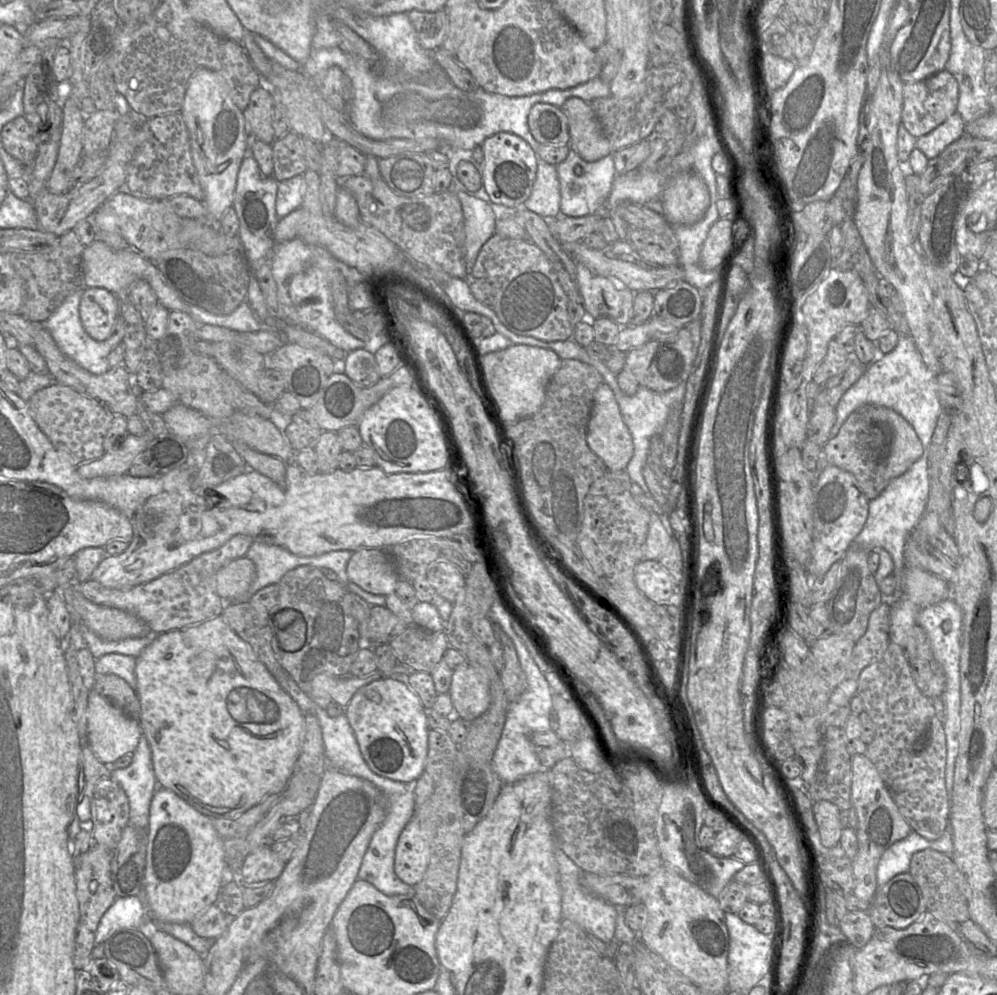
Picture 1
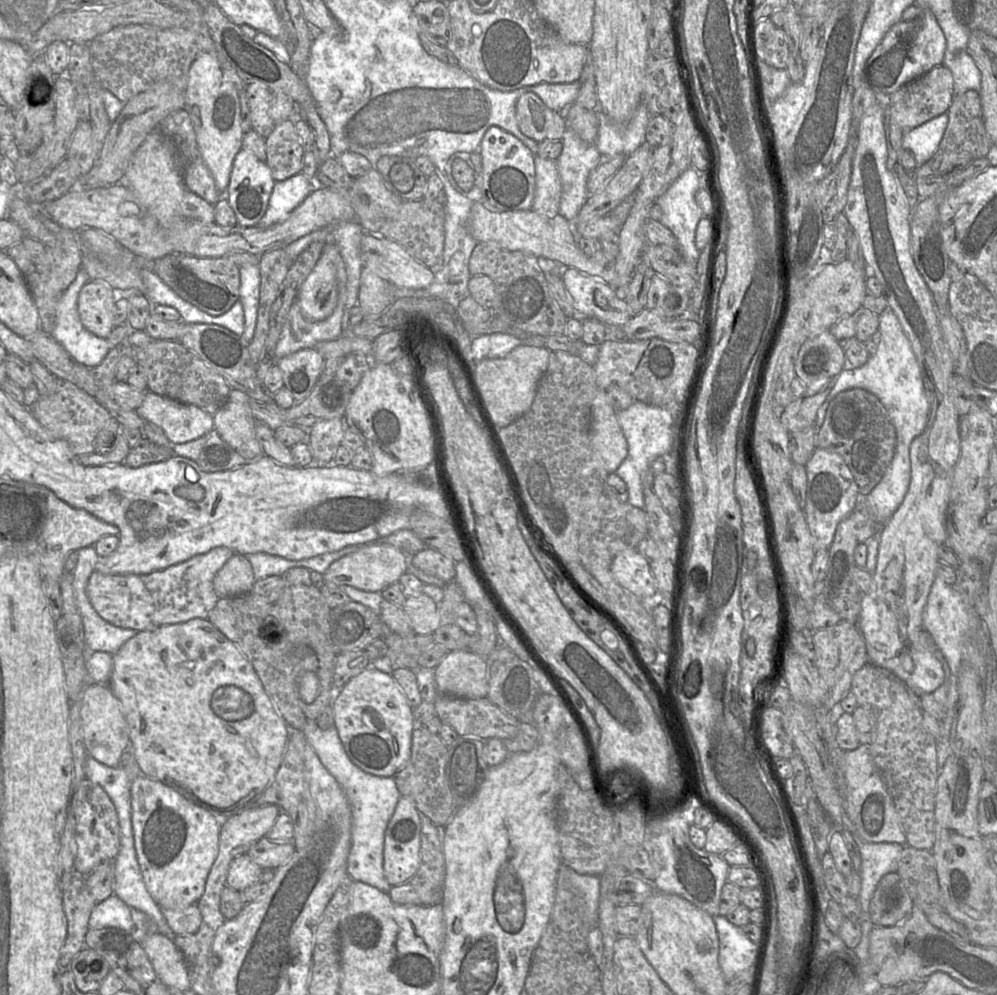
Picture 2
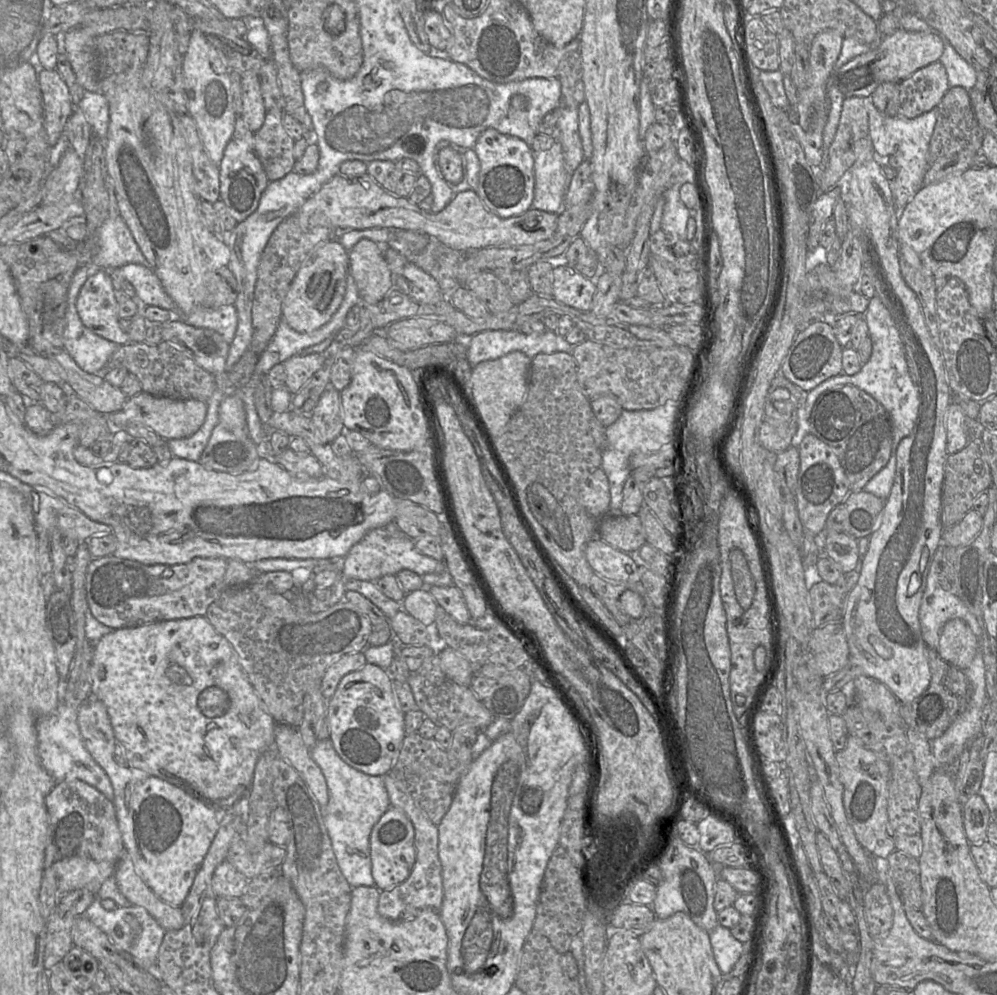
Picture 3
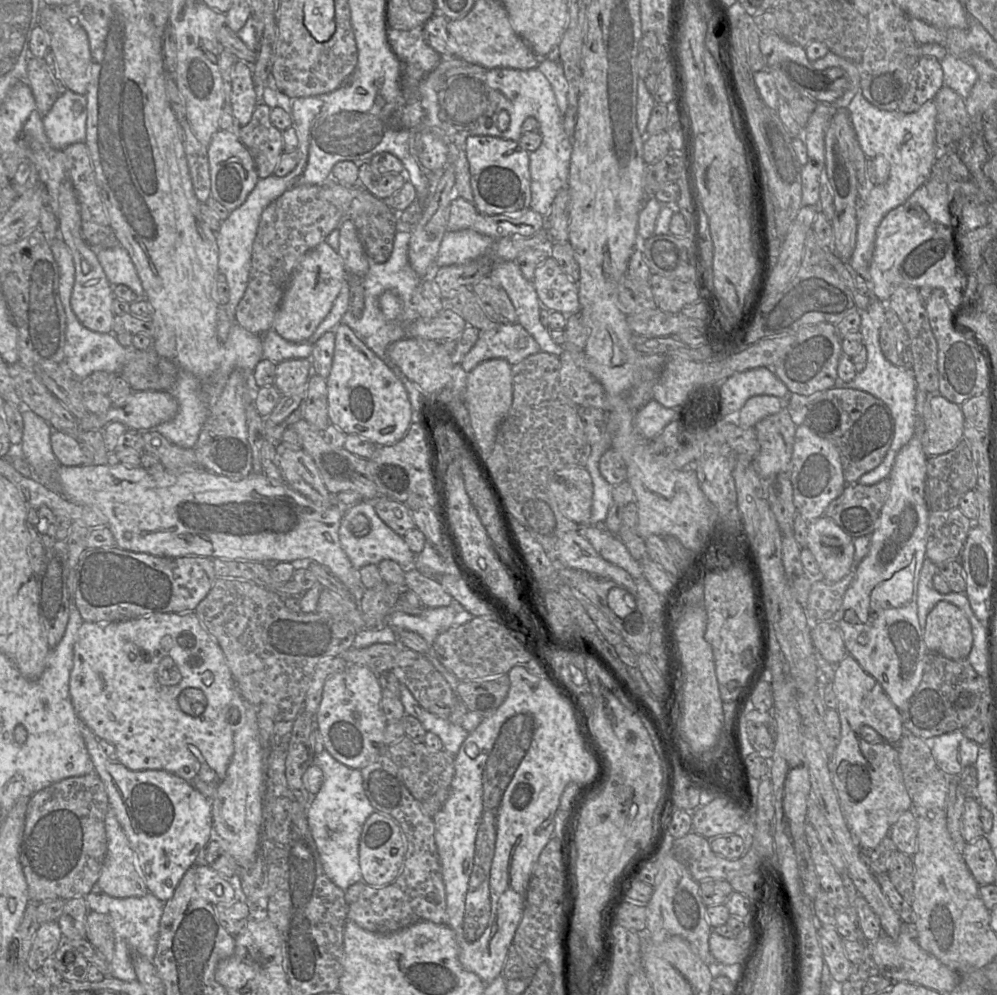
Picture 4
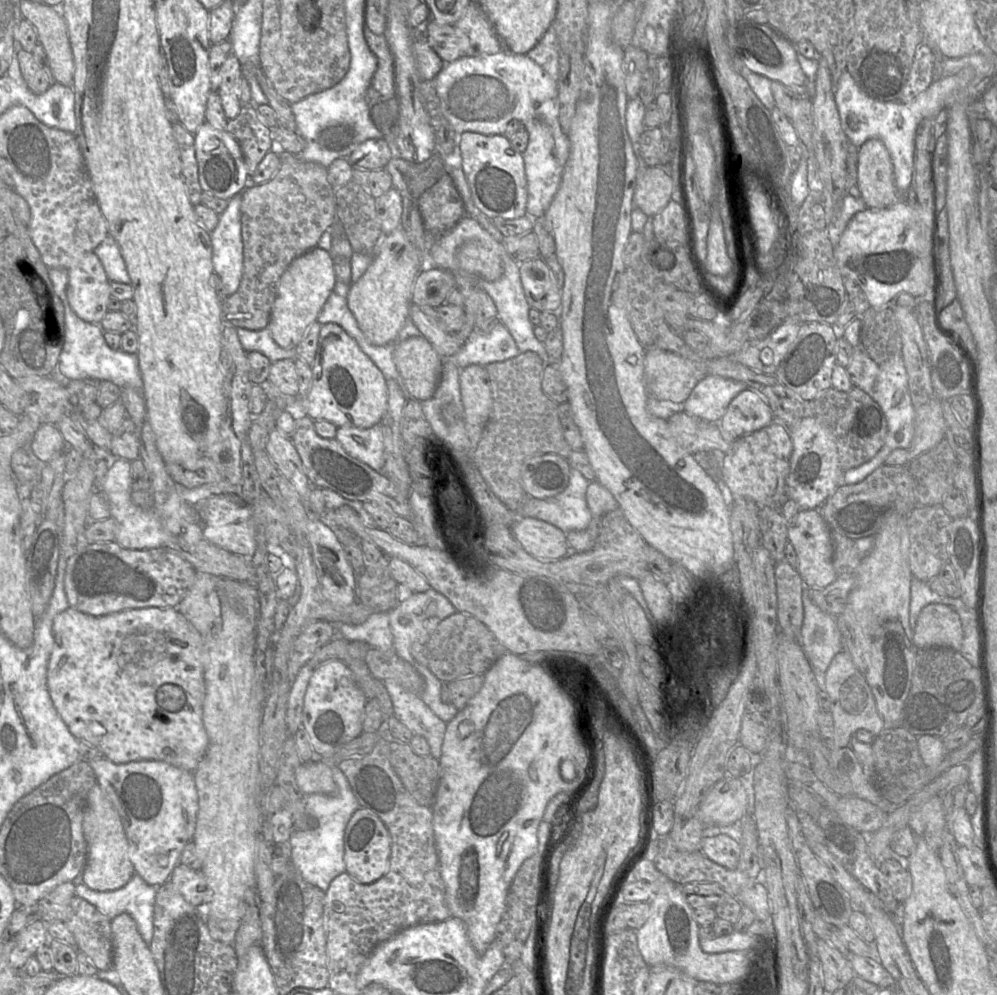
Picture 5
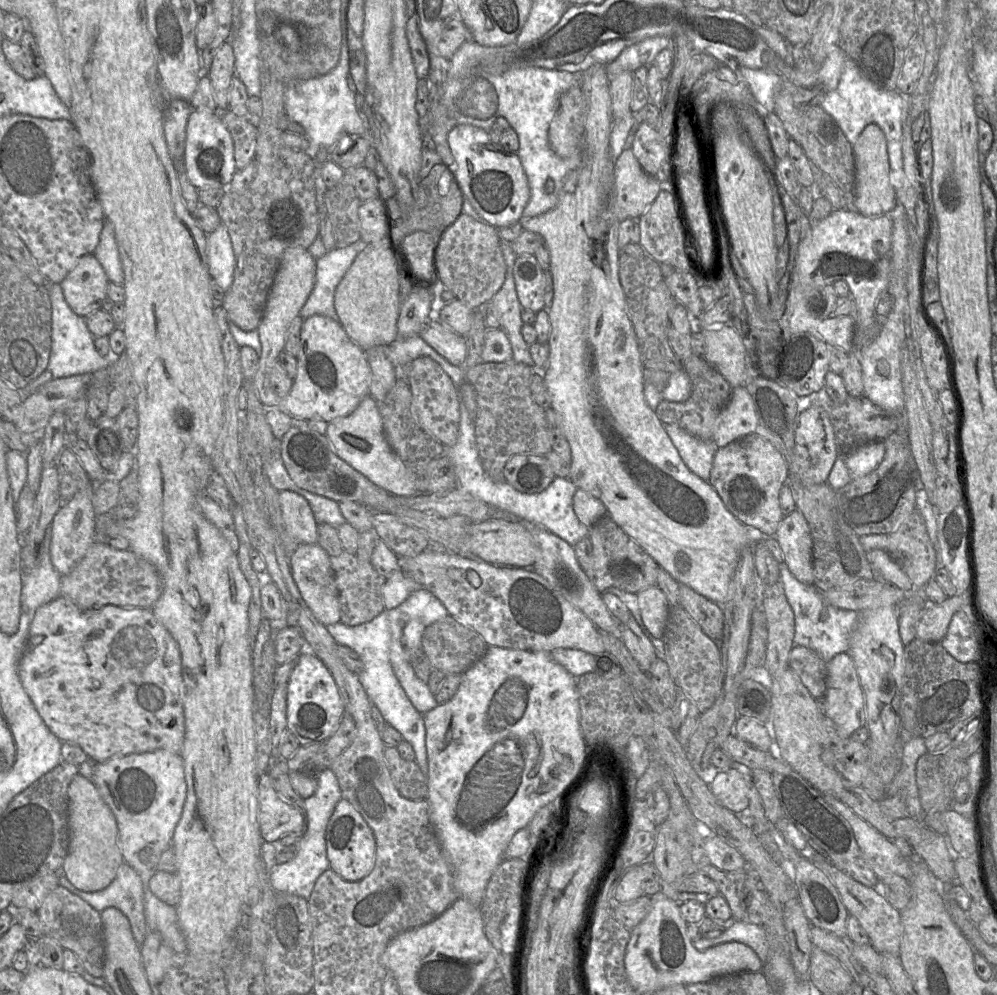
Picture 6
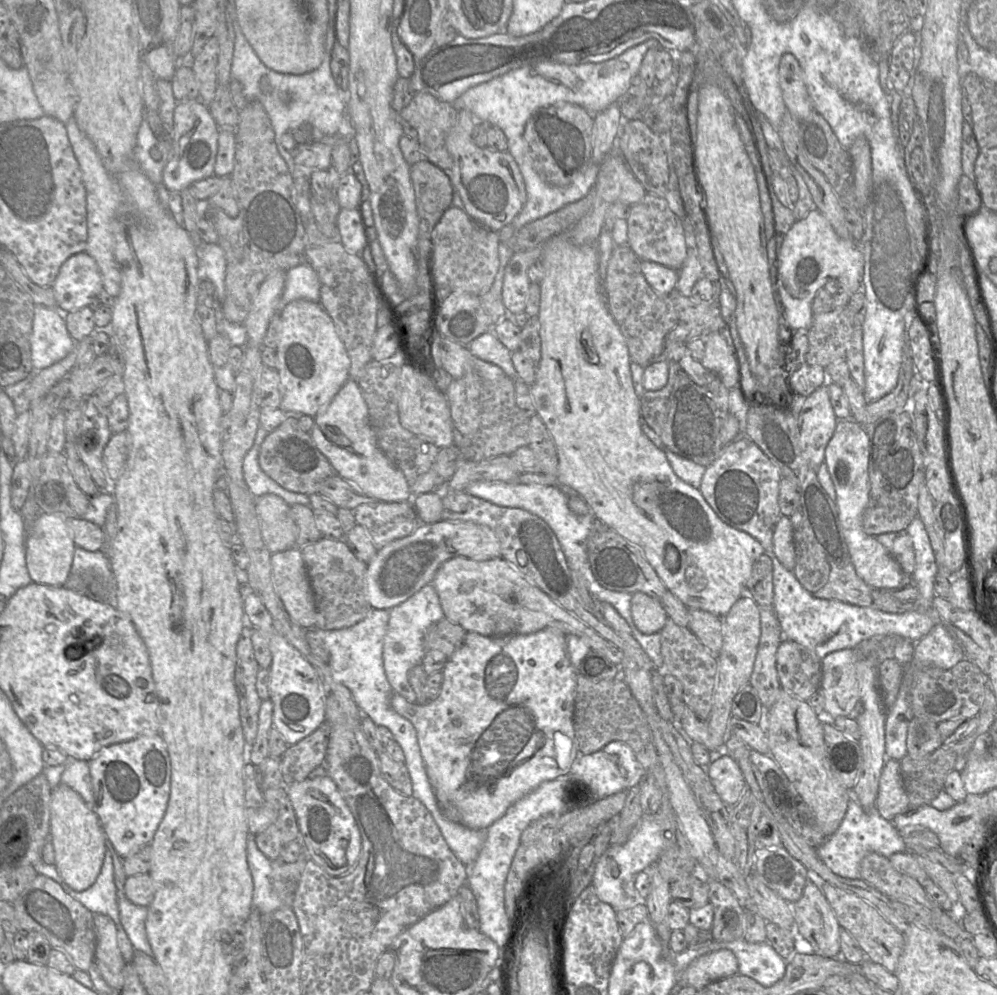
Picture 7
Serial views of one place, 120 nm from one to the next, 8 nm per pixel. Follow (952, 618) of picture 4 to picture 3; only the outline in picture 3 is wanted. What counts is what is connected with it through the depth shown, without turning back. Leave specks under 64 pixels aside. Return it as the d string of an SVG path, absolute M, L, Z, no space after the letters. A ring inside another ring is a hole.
M959 618L951 619L942 628L938 654L953 666L967 668L979 650L979 639L970 626Z

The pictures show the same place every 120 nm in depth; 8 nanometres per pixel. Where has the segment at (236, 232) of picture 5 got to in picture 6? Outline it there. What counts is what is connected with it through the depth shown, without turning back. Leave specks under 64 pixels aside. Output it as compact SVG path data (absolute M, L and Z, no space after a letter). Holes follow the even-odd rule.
M222 223L206 234L206 255L210 276L227 292L234 278L235 256L228 230Z

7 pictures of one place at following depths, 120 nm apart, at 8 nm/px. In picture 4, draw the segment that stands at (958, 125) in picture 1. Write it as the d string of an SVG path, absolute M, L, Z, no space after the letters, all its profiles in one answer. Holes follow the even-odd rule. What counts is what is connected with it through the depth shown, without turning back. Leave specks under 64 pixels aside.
M857 91L846 110L864 154L869 159L882 155L890 165L888 180L881 185L872 185L865 198L862 198L859 203L856 246L850 259L845 262L848 267L870 281L869 266L877 227L887 213L905 203L919 187L928 181L938 158L935 141L937 107L933 99L912 113L899 110L887 111L877 108L865 98L862 91Z

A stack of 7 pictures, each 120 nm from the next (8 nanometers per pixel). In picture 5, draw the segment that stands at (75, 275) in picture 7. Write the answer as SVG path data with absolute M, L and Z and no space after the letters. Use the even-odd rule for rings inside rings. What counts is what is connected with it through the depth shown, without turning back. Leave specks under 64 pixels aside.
M94 251L84 254L79 263L69 270L67 298L70 307L82 320L99 325L109 311L111 297L111 282L98 256Z

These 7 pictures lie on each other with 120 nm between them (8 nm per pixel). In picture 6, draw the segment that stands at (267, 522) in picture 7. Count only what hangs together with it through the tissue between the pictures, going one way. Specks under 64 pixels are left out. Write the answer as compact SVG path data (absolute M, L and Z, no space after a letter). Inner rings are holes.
M282 490L279 492L279 505L286 533L298 545L316 543L319 523L309 502L295 492Z

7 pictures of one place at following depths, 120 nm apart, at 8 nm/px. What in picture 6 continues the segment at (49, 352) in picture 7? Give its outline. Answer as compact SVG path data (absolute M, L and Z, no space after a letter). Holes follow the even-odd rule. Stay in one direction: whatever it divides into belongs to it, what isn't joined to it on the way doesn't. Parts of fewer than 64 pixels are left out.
M51 282L49 293L52 304L52 348L47 370L54 378L107 370L114 355L103 357L97 351L94 336L89 331L85 318L76 315L69 307L60 283Z

